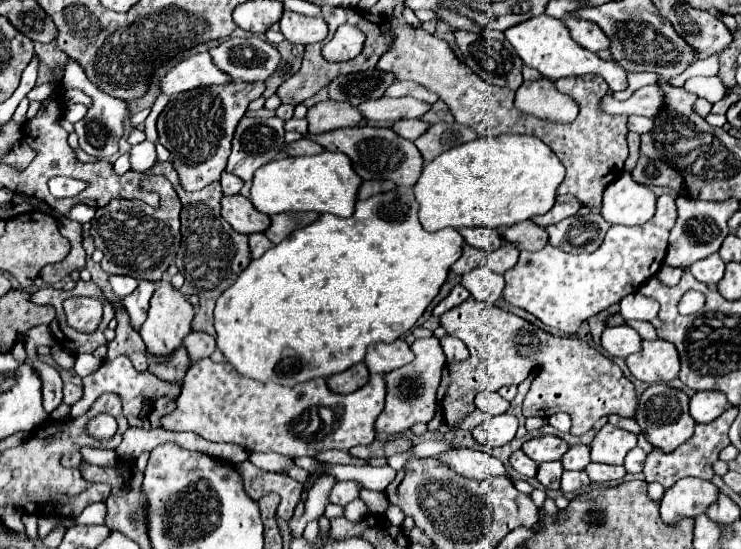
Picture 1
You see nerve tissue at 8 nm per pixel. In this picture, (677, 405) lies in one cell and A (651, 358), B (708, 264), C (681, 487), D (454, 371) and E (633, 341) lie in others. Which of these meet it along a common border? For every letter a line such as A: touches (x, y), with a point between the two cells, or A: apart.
A: touches (658, 383)
B: apart
C: apart
D: touches (636, 405)
E: apart

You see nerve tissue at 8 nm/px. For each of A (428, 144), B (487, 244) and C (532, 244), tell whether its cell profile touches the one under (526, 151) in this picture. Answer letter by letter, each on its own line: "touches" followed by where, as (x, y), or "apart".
A: touches (452, 148)
B: touches (477, 226)
C: touches (513, 225)

